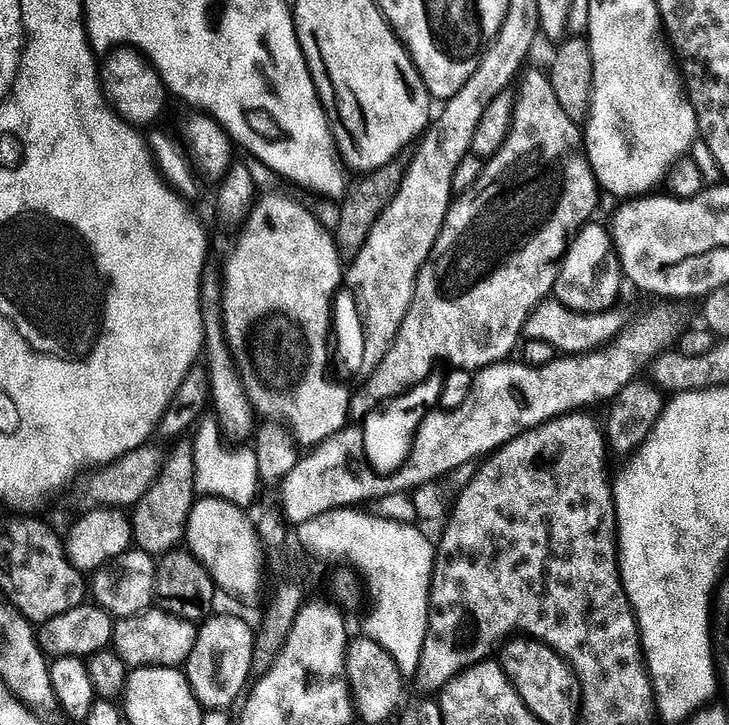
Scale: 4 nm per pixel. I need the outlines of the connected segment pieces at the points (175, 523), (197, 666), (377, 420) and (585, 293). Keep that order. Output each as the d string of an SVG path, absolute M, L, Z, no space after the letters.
M184 434L175 442L172 457L163 461L160 473L154 483L142 494L142 498L131 513L132 539L139 551L153 558L165 556L167 552L179 549L188 530L188 519L192 506L198 499L196 491L196 467L194 466L194 440Z
M213 614L197 627L194 650L186 665L186 675L201 708L228 708L236 699L239 701L245 695L254 676L252 663L257 641L257 633L252 633L251 626L240 616Z
M432 372L418 386L377 406L362 422L366 461L378 475L396 473L410 459L414 438L425 418L439 407L444 388L442 372Z
M589 222L576 233L560 264L560 276L556 279L555 299L570 310L584 313L606 311L617 303L620 296L622 273L612 247L607 227Z

